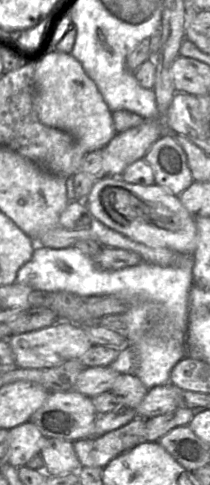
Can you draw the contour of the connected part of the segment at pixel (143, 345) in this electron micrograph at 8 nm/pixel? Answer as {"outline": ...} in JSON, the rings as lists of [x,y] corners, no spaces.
{"outline":[[[37,245],[34,249],[32,258],[19,269],[16,277],[16,282],[28,286],[33,290],[44,291],[44,292],[65,291],[65,292],[70,292],[82,296],[103,295],[103,294],[120,294],[122,296],[126,296],[132,302],[128,311],[126,311],[124,315],[125,315],[125,321],[127,325],[127,328],[125,329],[125,336],[129,341],[129,345],[134,346],[137,353],[137,363],[134,370],[134,374],[141,380],[141,382],[144,384],[146,388],[151,389],[153,387],[164,385],[170,382],[171,371],[181,359],[187,356],[187,345],[186,343],[184,343],[184,340],[186,339],[187,326],[188,326],[189,293],[193,285],[193,265],[194,265],[193,256],[182,256],[182,263],[183,264],[180,266],[163,267],[155,264],[141,262],[140,264],[133,267],[128,267],[117,271],[107,271],[107,270],[101,270],[97,268],[96,265],[92,262],[90,257],[86,256],[75,247],[55,249],[55,248],[47,248],[47,247]]]}

